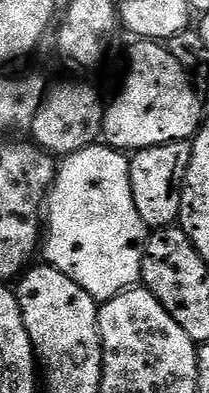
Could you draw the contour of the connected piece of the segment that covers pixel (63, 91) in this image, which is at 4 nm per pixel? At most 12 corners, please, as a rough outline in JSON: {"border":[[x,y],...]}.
{"border":[[91,84],[50,89],[29,136],[56,158],[103,136]]}

